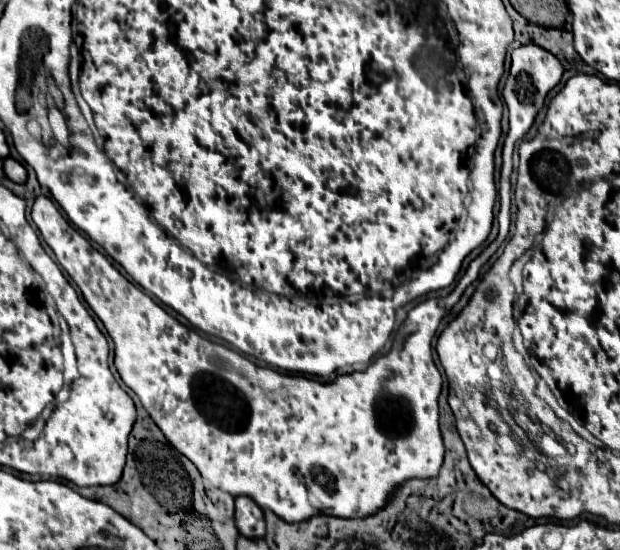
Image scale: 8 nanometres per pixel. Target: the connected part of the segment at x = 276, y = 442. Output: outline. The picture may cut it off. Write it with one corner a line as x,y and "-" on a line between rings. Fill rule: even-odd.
524,45
524,47
518,47
512,51
512,65
510,65
510,75
506,79
506,85
504,85
504,91
502,91
502,97
504,97
504,103
508,105
508,113
510,113
510,129
508,129
508,135
504,139
504,149
502,149
502,157
504,157
504,163
502,163
502,173
500,173
500,213
498,213
498,235
496,239
492,241
492,245
488,245
470,265
468,269
464,271
464,275
460,277
460,281
456,283
454,291
448,295
448,297
442,297
442,299
426,299
422,303
418,303
406,317
406,321
400,325
396,337
394,337
394,343
392,343
392,349
378,357
366,371
360,371
360,373
350,373
350,375
340,375
336,377
332,383
318,383
316,379
306,379
302,375
282,375
274,369
268,369
268,367
258,367
254,365
250,359
246,359
244,355
236,353
234,349
226,347
226,345
220,345
220,343
212,343
204,337
200,337
196,331
184,327
182,323
178,323
174,317
170,317
162,307
158,307
152,297
148,297
140,287
136,287
134,283
130,283
114,265
110,265
110,261
106,259
106,255
102,255
98,249
94,249
90,245
90,241
78,231
74,229
66,219
64,215
60,213
60,209
56,207
56,203
44,195
36,197
36,203
32,207
32,221
36,223
38,231
42,233
44,241
52,247
58,263
66,269
66,273
74,279
74,283
78,285
78,289
82,291
82,297
84,301
90,305
90,309
100,317
100,321
104,323
108,335
112,337
114,345
116,345
116,369
122,377
122,381
138,395
140,403
144,405
144,409
150,413
150,417
154,419
154,423
162,429
162,433
166,435
166,439
182,453
186,455
196,467
198,471
202,473
202,477
206,477
214,487
230,493
232,497
238,497
238,495
244,495
244,497
250,497
260,509
270,509
272,513
276,513
282,521
286,523
302,523
302,521
308,521
312,519
314,515
332,515
332,517
342,517
342,519
364,519
364,517
370,517
374,513
378,513
380,509
384,509
396,495
396,491
404,485
406,479
436,479
438,477
438,471
442,467
442,461
444,461
444,443
442,443
442,433
440,433
440,423
438,423
438,397
440,397
440,389
442,389
442,375
440,371
436,369
434,365
434,359
432,359
432,339
436,335
436,329
442,321
442,317
448,313
450,307
454,307
458,303
458,299
462,297
464,289
478,279
480,275
480,267
494,255
494,251
498,249
498,245
506,239
508,235
508,227
510,227
510,173
512,173
512,149
514,149
514,143
524,137
528,133
528,129
532,127
534,123
534,117
536,113
542,109
544,105
544,99
548,95
550,89
554,89
560,79
562,79
562,73
564,73
564,67
562,63
546,49
538,47
538,45

